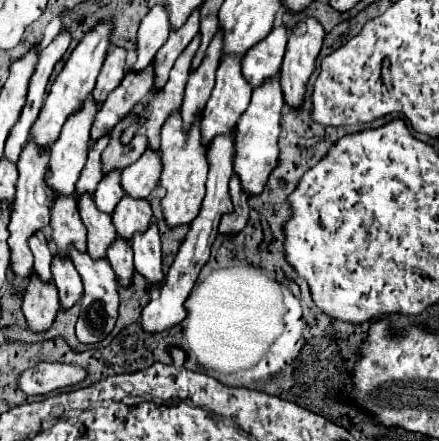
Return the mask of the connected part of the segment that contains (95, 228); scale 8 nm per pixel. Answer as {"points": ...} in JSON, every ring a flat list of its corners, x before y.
{"points":[[92,194,82,196,82,200,78,200,78,210,80,210,80,216,82,216,86,228,88,228,88,252,90,252,90,256,104,258,106,248,116,238,112,216,106,216,104,212,98,212,98,208,94,208]]}

